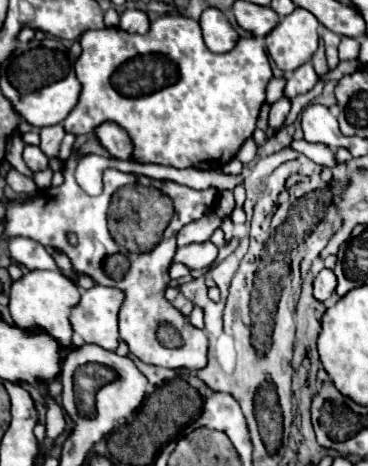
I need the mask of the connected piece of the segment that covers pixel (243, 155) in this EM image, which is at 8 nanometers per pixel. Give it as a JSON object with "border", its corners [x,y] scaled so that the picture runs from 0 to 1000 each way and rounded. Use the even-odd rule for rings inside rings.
{"border":[[[674,296],[663,309],[658,309],[658,318],[647,322],[647,330],[641,330],[641,339],[658,348],[658,352],[674,352],[674,348],[685,348],[690,339],[696,339],[696,305],[685,300],[685,296]]]}

